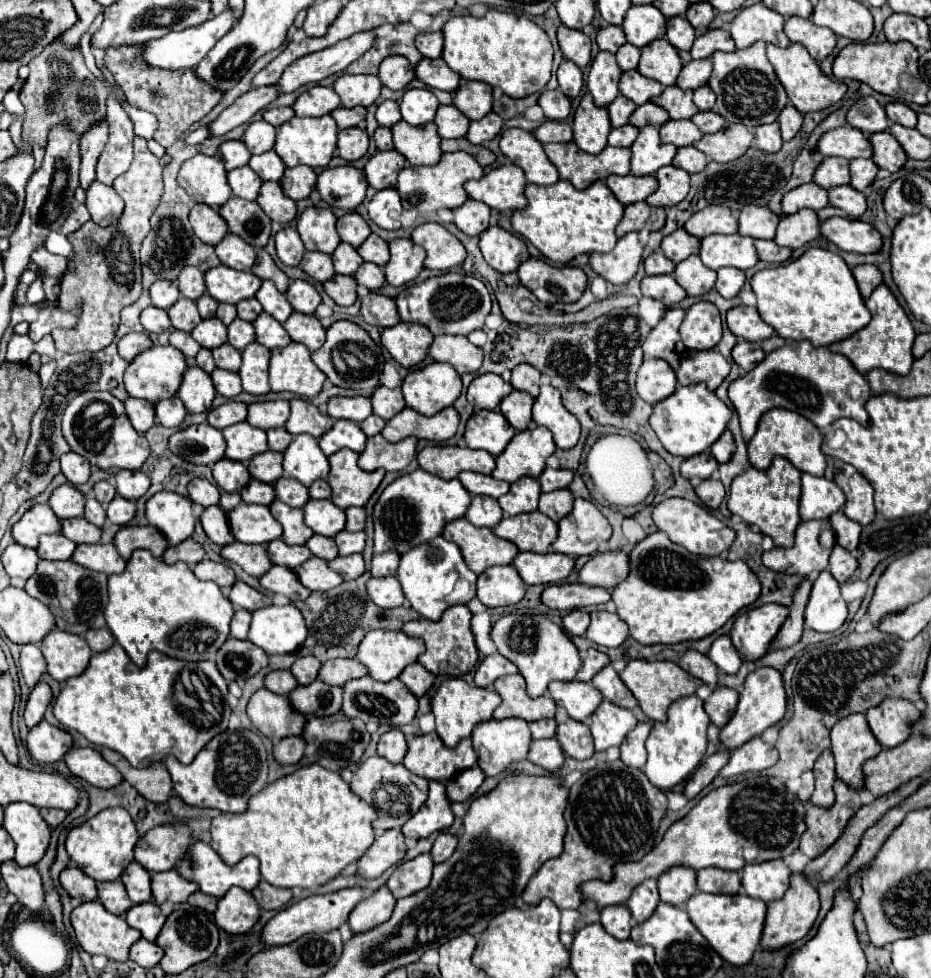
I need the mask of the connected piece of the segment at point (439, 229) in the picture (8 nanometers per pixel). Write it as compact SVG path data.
M421 224L413 230L411 240L425 248L425 268L433 270L449 270L455 266L461 266L465 260L465 248L463 244L447 232L441 224Z

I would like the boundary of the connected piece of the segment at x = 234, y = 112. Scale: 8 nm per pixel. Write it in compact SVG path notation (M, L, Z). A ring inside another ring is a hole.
M275 86L249 90L247 94L239 96L229 108L225 108L211 124L207 124L209 136L223 136L229 130L249 122L259 110L263 110L267 104L271 104L277 96L279 94L275 92Z

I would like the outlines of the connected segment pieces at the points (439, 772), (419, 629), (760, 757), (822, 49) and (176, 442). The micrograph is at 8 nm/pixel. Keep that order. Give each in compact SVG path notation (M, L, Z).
M435 732L411 738L403 762L409 772L437 782L447 782L475 764L477 756L469 738L463 738L455 748L447 748Z
M455 606L455 608L449 608L447 612L443 612L441 620L437 620L437 622L429 622L423 618L407 622L403 626L403 632L413 638L423 638L425 646L427 646L425 654L421 654L417 662L421 662L433 674L445 674L445 676L453 676L453 678L461 678L467 672L471 672L479 658L475 638L471 632L471 616L473 614L467 606Z
M759 736L753 738L751 742L743 744L741 748L737 748L729 762L725 764L725 768L719 772L725 778L733 778L739 776L743 772L761 772L771 768L777 762L777 750L775 746L763 742Z
M797 16L787 18L785 34L791 42L803 44L811 58L815 58L817 62L827 58L837 44L837 36L831 30L819 28L811 20L799 20Z
M195 424L185 430L179 430L171 440L171 450L193 464L213 466L217 460L225 456L225 440L223 434L205 424Z

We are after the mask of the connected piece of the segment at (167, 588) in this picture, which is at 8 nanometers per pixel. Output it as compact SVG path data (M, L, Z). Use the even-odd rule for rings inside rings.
M135 550L125 572L109 576L107 628L139 668L147 664L151 650L185 662L215 660L217 650L229 638L231 618L229 598L213 582L199 582L185 562L169 566L147 550Z

